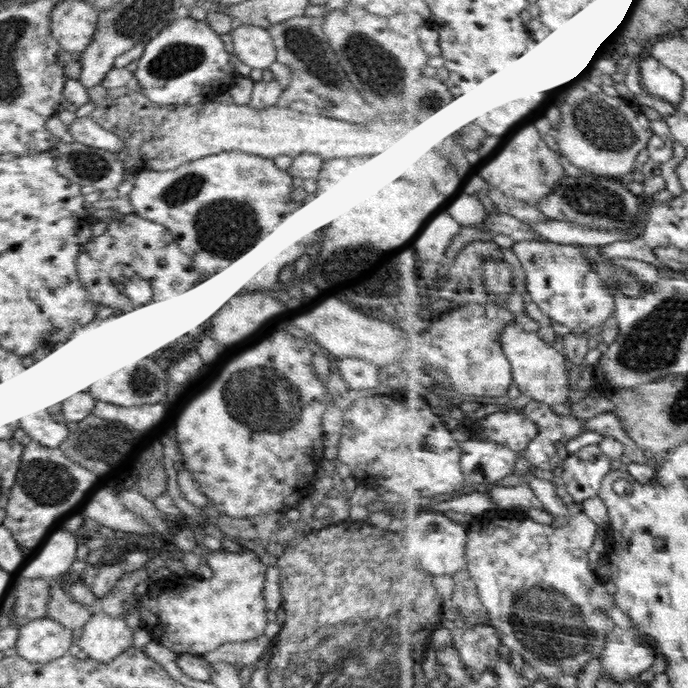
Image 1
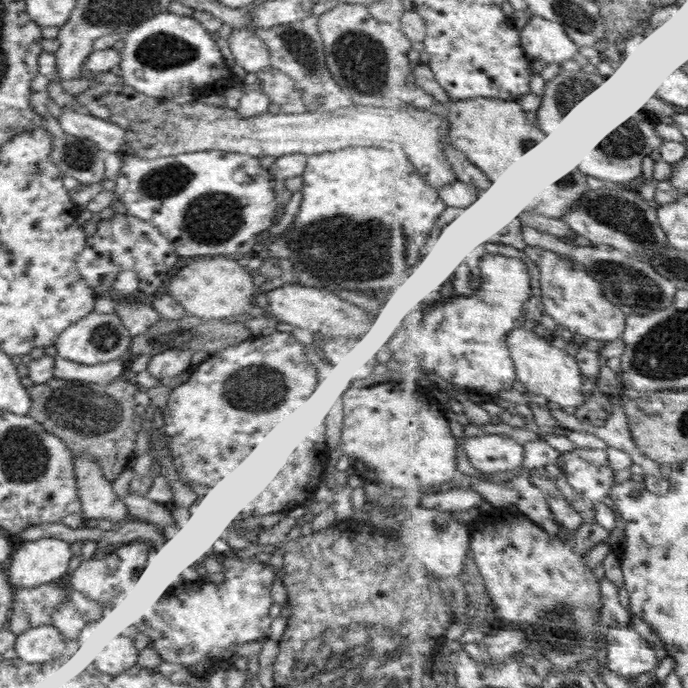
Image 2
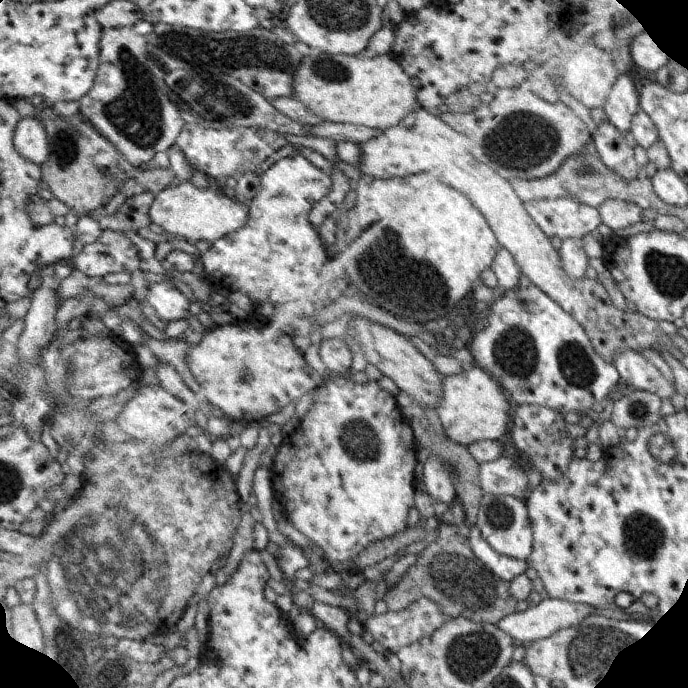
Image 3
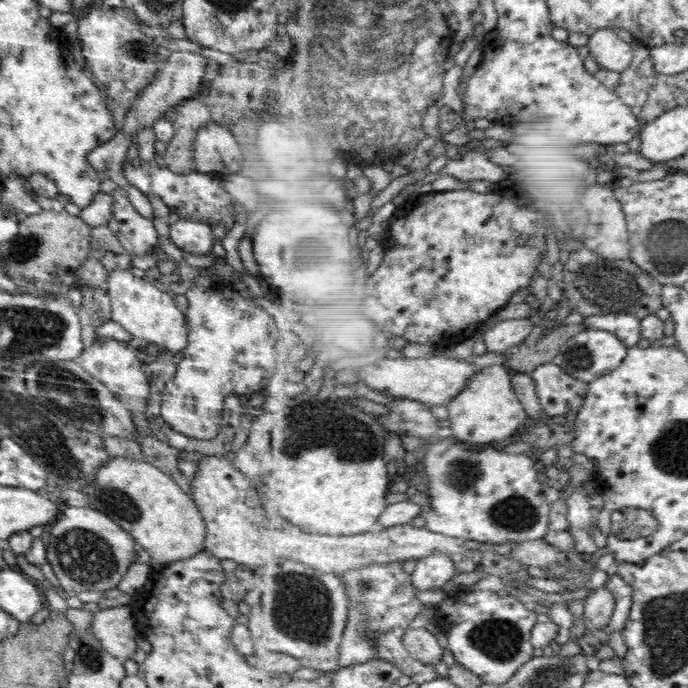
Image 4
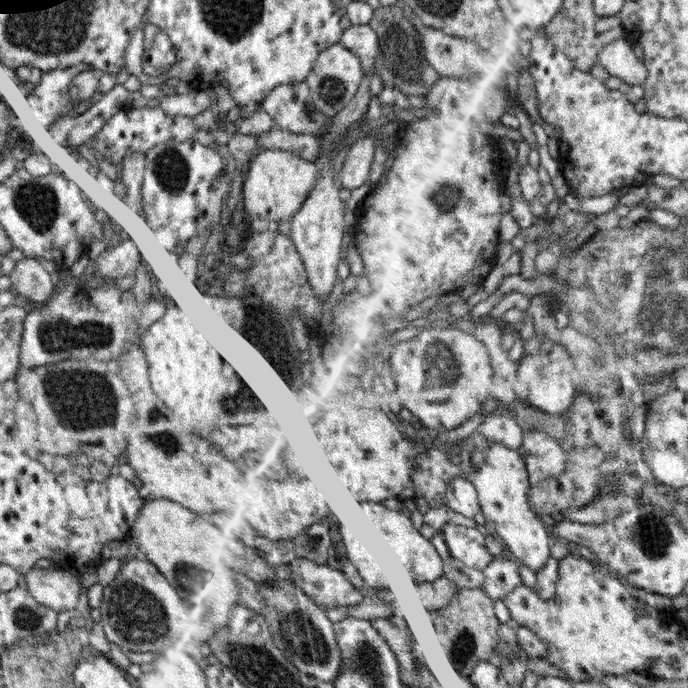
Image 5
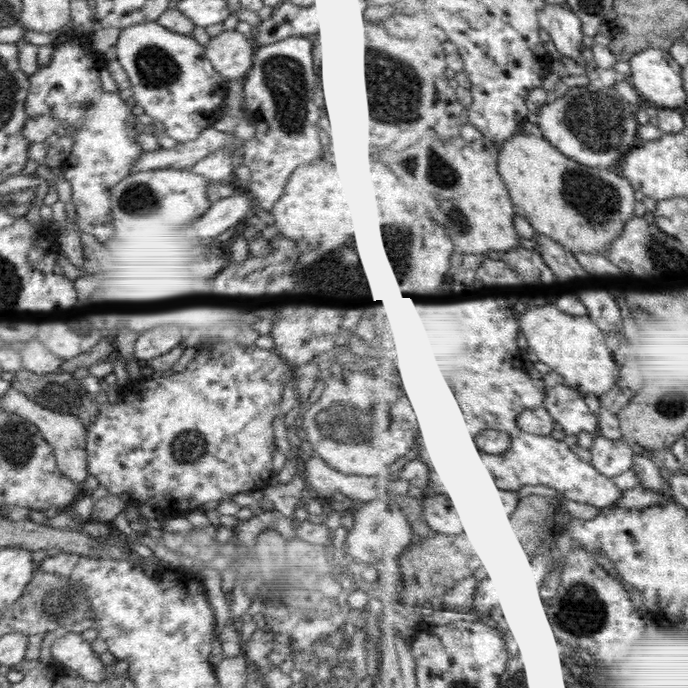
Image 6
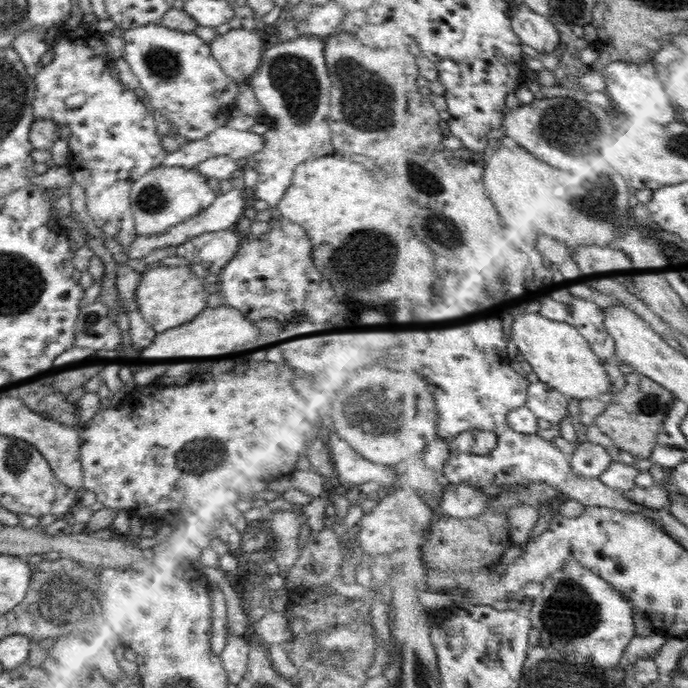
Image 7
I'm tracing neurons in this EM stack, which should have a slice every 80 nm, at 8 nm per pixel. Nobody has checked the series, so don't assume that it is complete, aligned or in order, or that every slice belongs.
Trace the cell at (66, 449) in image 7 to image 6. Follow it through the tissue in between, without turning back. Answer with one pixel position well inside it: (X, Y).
(69, 438)

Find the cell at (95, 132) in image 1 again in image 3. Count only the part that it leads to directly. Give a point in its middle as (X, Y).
(633, 369)

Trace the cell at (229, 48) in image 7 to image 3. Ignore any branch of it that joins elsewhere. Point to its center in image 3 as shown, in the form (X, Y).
(616, 214)

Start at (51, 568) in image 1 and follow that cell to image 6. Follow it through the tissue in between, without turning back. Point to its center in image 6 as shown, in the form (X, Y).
(2, 578)

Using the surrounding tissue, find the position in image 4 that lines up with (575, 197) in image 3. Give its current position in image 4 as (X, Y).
(379, 617)

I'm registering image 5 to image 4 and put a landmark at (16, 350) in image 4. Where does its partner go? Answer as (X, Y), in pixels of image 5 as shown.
(345, 684)

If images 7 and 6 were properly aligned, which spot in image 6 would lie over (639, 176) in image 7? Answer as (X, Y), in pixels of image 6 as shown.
(647, 187)

